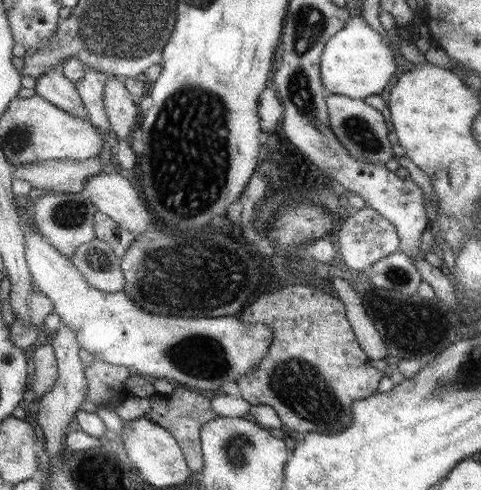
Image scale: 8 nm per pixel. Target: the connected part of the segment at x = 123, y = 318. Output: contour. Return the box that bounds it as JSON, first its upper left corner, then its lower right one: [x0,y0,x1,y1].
[25,214,271,390]

